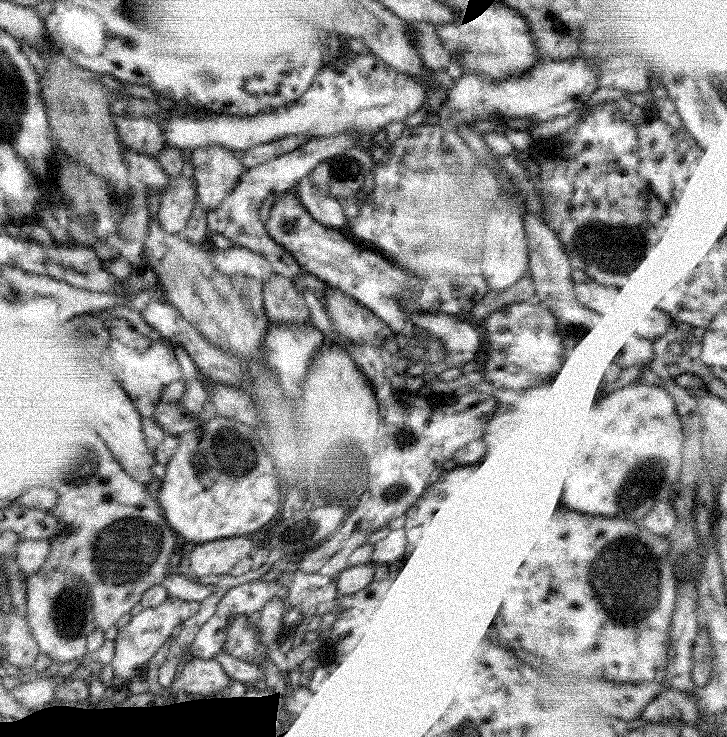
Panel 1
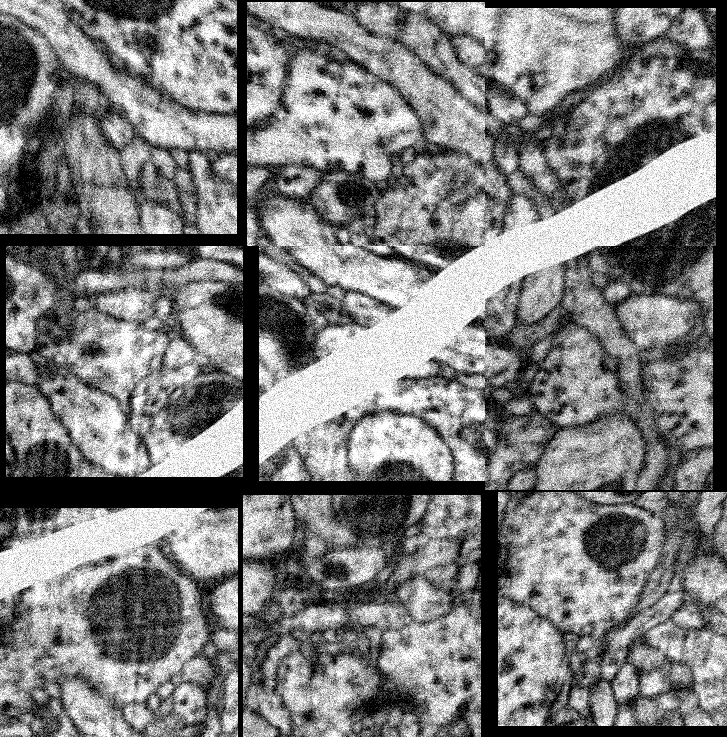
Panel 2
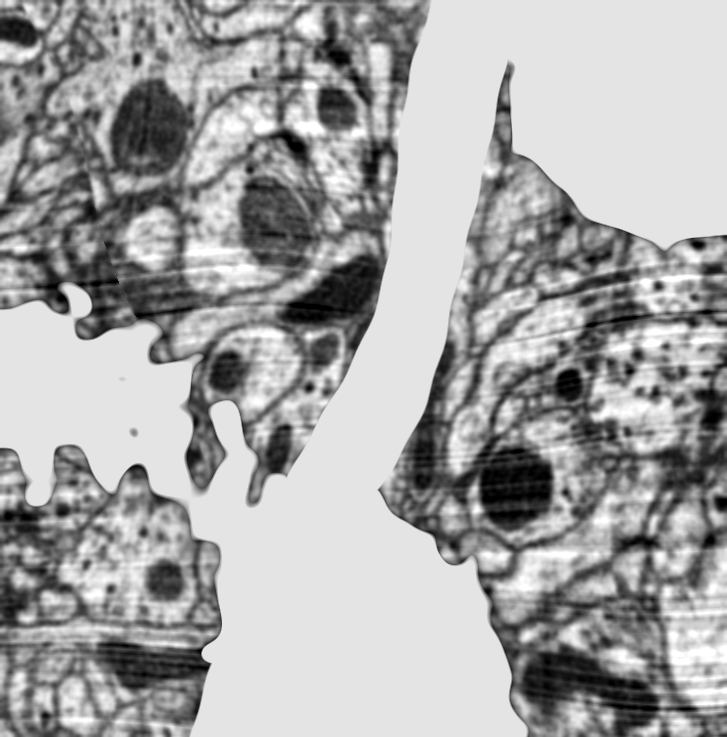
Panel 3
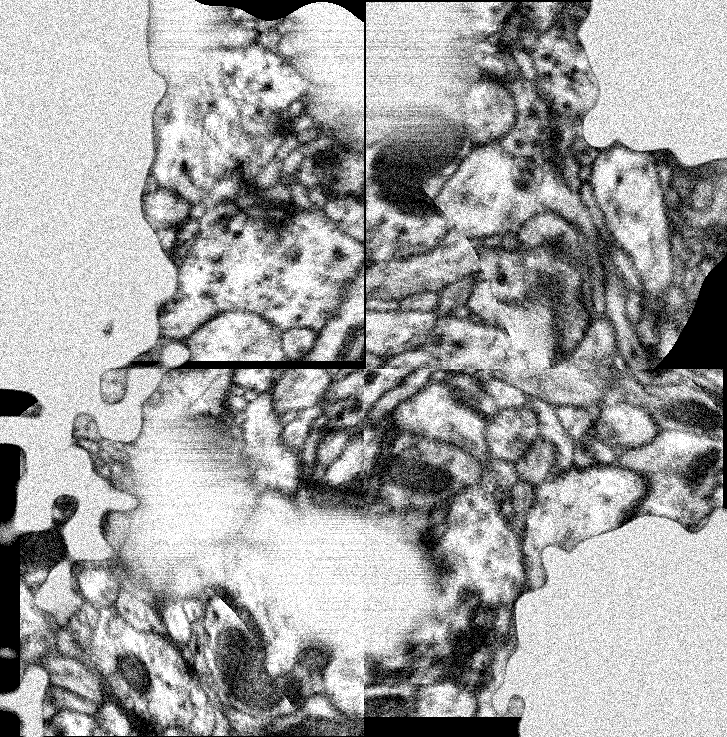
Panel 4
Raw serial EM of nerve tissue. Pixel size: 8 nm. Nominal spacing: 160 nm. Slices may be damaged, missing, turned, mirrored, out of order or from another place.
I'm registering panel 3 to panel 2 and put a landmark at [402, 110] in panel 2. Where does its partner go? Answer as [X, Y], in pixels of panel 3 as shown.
[647, 434]

